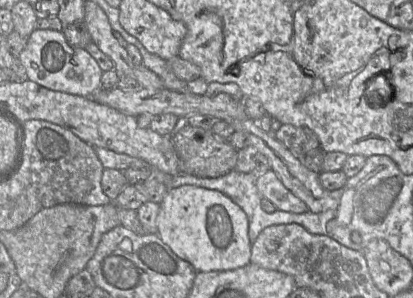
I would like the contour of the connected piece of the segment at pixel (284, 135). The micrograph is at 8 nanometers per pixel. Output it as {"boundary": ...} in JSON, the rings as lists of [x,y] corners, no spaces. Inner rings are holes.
{"boundary":[[[282,124],[274,137],[298,159],[303,159],[307,153],[320,147],[318,136],[305,126]]]}

